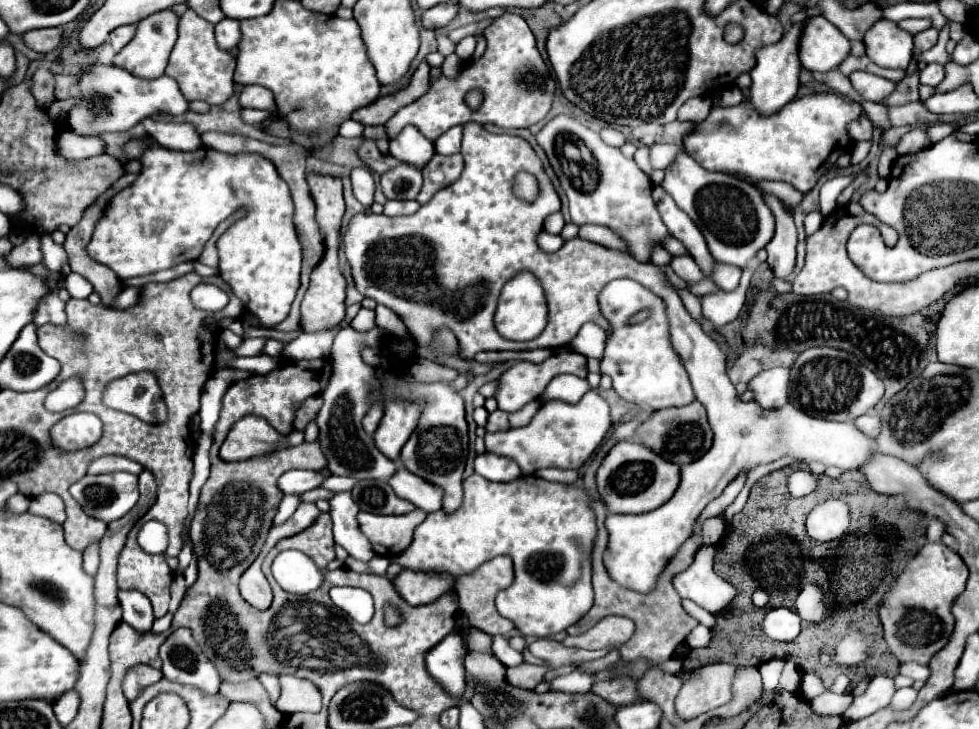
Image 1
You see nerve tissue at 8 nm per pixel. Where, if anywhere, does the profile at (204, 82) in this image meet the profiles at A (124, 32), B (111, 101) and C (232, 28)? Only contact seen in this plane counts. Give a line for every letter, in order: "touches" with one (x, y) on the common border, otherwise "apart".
A: apart
B: touches (178, 87)
C: touches (216, 41)

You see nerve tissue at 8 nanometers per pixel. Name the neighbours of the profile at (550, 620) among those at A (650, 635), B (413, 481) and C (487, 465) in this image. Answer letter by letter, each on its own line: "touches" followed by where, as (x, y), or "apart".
A: touches (591, 567)
B: touches (434, 511)
C: touches (496, 481)

